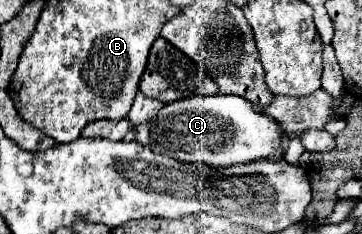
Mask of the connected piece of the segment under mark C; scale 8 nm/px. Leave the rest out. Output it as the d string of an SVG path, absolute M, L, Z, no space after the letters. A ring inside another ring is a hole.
M211 94L211 96L191 96L171 104L165 104L159 116L143 126L135 128L135 140L145 144L157 154L175 158L179 162L199 162L211 168L229 168L235 164L251 164L257 160L269 160L277 154L275 160L283 158L283 134L275 120L269 120L259 108L251 106L245 98L233 94Z

